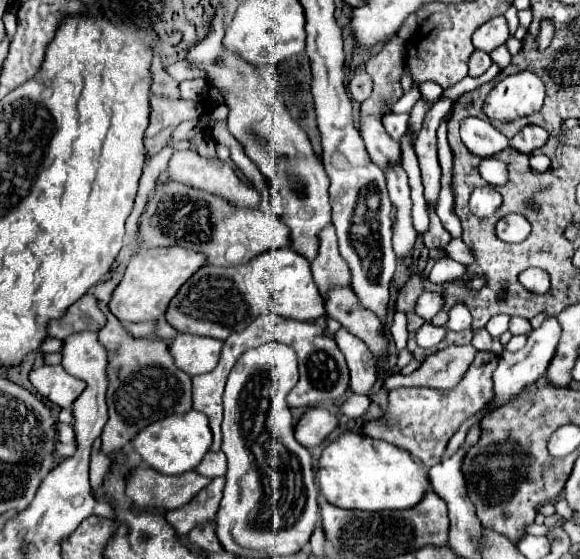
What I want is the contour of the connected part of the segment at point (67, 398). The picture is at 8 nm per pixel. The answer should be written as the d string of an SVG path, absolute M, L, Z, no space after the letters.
M43 365L29 375L37 393L59 407L69 407L85 389L85 383L65 371L63 365Z

